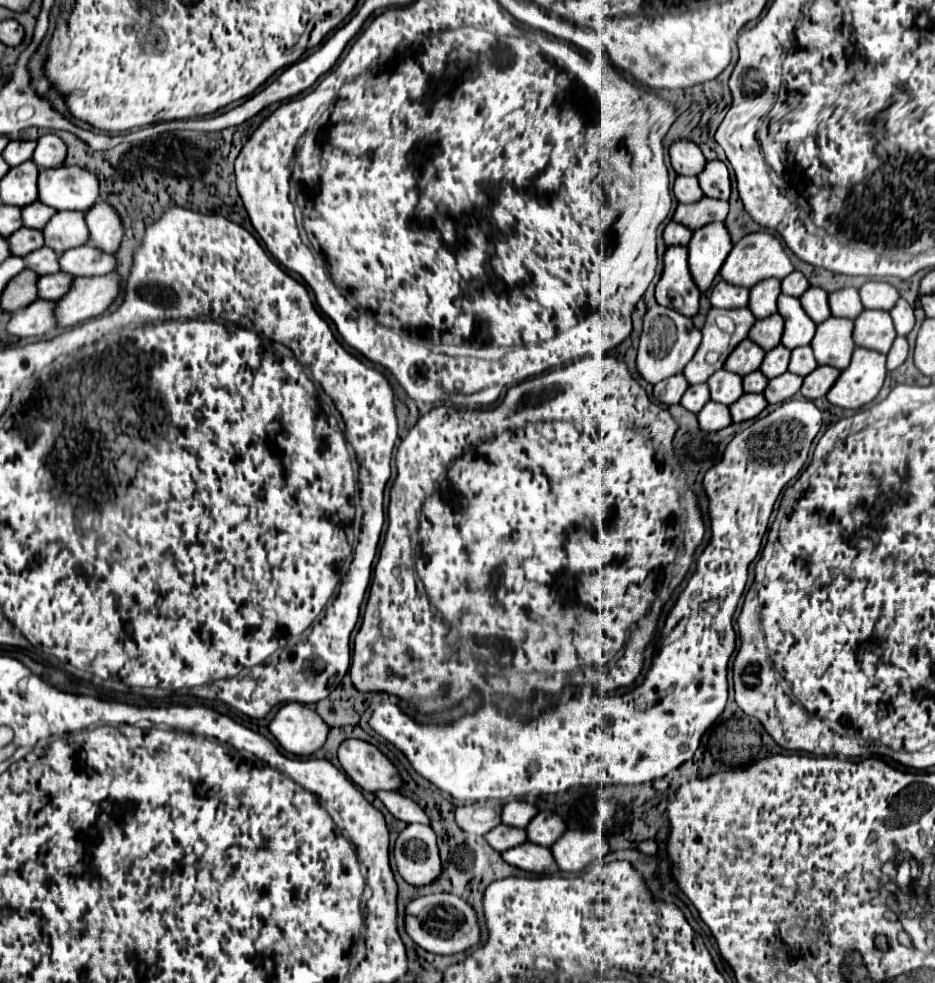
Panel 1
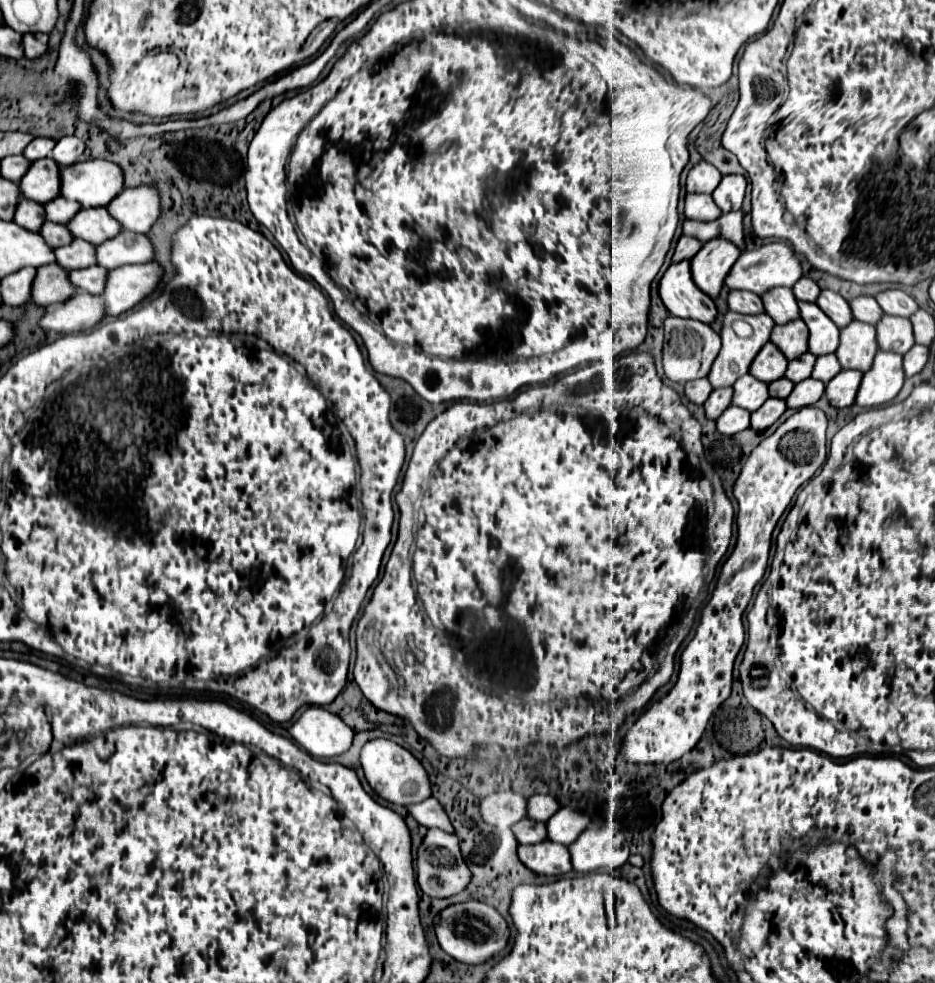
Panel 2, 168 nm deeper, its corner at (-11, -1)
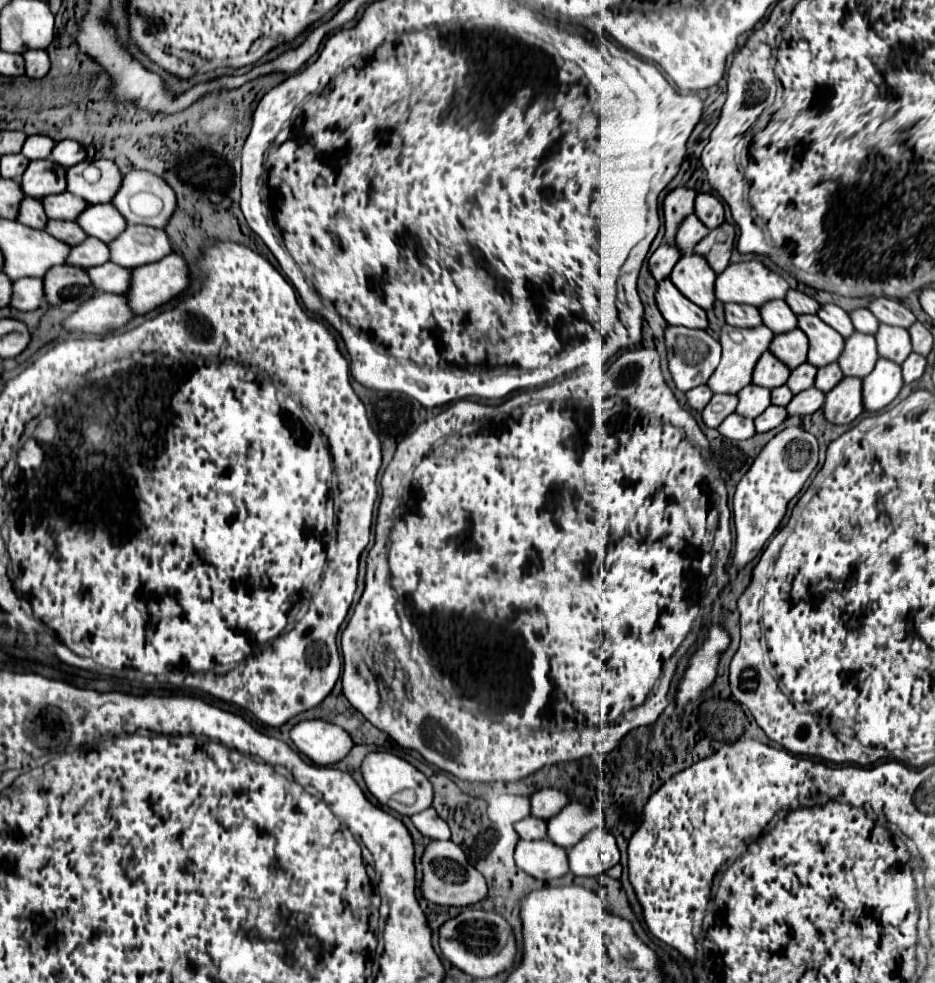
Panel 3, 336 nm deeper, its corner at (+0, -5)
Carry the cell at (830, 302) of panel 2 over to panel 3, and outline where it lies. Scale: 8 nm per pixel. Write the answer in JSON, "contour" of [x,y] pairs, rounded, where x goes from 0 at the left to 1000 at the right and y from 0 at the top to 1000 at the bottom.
{"contour":[[[891,308],[880,310],[880,312],[876,314],[874,322],[880,325],[884,331],[889,331],[893,337],[897,337],[904,345],[914,339],[914,333],[912,333],[912,329],[910,329],[908,318],[904,318],[899,312],[895,312],[895,310],[891,310]]]}

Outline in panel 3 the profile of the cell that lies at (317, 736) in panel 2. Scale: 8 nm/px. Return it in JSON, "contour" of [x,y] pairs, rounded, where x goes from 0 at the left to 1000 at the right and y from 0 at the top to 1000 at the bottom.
{"contour":[[[322,733],[311,742],[316,760],[339,778],[358,778],[378,762],[375,748],[350,733]]]}

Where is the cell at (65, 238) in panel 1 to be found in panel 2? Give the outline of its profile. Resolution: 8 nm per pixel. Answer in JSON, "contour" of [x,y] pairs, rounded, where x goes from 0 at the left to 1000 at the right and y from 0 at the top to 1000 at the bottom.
{"contour":[[[113,211],[86,213],[79,219],[79,223],[75,223],[71,227],[71,231],[79,243],[88,243],[88,245],[94,245],[98,249],[111,247],[113,243],[128,237],[126,227],[116,219]]]}

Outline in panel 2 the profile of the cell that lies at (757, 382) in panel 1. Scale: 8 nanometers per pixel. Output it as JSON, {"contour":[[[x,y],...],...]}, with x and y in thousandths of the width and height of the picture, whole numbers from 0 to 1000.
{"contour":[[[836,384],[836,386],[828,388],[828,390],[821,390],[821,394],[824,394],[824,404],[832,404],[832,406],[841,406],[841,404],[845,402],[845,398],[847,398],[849,390],[847,390],[847,388],[843,388],[841,384]]]}

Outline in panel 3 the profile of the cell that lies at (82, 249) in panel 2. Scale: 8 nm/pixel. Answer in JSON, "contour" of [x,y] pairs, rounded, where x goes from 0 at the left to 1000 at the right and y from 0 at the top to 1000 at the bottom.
{"contour":[[[95,241],[89,247],[80,249],[72,261],[74,270],[84,270],[89,274],[102,272],[102,270],[110,270],[119,263],[117,255],[114,255],[114,247],[110,247],[108,243]]]}

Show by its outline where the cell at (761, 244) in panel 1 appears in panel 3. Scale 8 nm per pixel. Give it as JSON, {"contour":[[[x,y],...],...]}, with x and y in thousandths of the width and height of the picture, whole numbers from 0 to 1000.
{"contour":[[[810,263],[780,270],[765,286],[765,300],[771,308],[814,312],[820,306],[840,304],[842,296],[842,286]]]}

